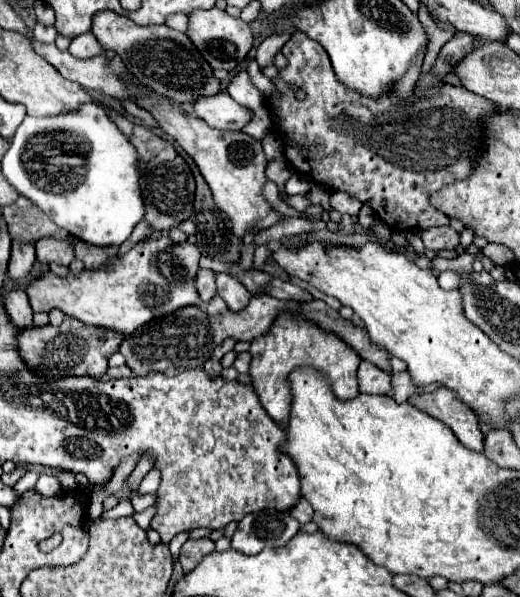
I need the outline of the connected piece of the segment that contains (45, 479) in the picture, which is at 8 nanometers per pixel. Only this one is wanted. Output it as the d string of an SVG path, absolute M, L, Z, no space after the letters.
M43 473L43 475L39 475L39 479L37 479L37 483L35 483L35 491L41 493L41 495L45 495L45 497L53 497L53 495L61 493L63 489L61 489L57 477Z

